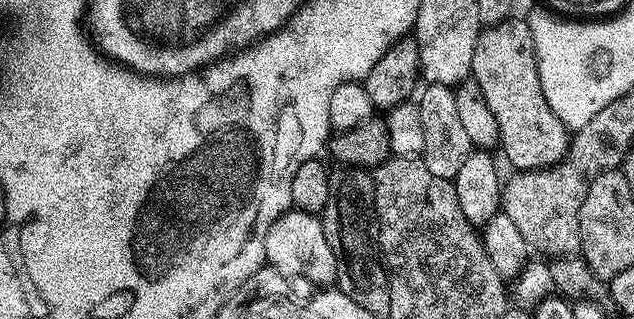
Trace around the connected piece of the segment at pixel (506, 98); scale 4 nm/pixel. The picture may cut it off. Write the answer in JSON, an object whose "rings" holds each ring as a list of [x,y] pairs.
{"rings":[[[507,19],[498,25],[483,28],[476,39],[476,51],[472,51],[472,78],[479,84],[483,99],[499,124],[500,149],[506,152],[506,157],[515,166],[515,170],[543,169],[554,165],[566,156],[572,140],[566,125],[556,119],[552,107],[548,107],[548,99],[544,99],[544,91],[540,87],[538,60],[534,57],[534,40],[530,30],[529,20],[514,21]]]}

